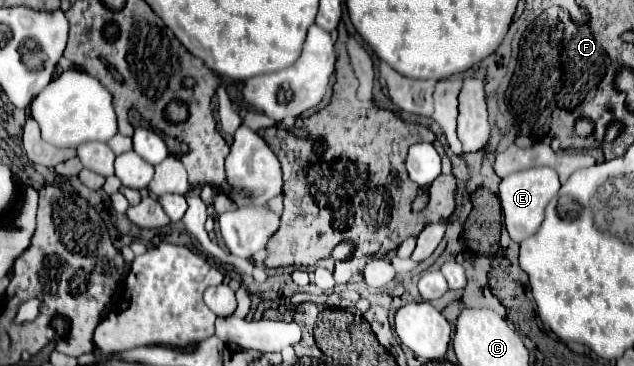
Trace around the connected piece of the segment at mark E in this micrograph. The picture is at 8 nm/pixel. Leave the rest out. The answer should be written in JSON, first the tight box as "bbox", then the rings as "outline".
{"bbox":[499,166,559,242],"outline":[[[541,166],[541,168],[527,168],[515,174],[509,174],[501,180],[499,184],[499,200],[501,200],[501,212],[503,212],[503,222],[509,232],[509,236],[515,242],[525,240],[527,236],[535,234],[539,230],[543,216],[545,216],[545,206],[547,202],[559,192],[559,176],[553,168]]]}

